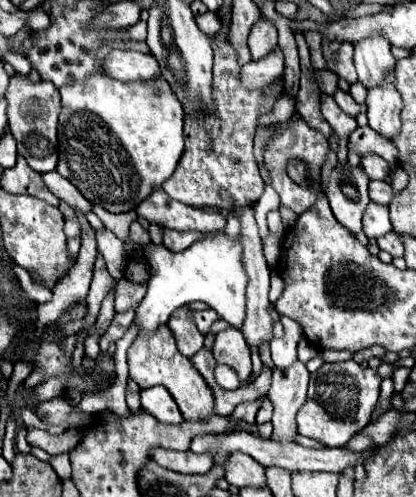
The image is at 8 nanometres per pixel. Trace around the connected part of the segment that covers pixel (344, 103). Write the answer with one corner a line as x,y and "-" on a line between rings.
337,90
333,98
335,98
337,106
339,106
339,108
349,116
355,117
359,112
366,112
367,110
365,103
360,105
357,104
357,102
351,98
351,94
347,94
347,92
343,92
343,90

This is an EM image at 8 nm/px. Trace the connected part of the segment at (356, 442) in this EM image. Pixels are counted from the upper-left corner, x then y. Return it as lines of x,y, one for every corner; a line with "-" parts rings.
355,434
353,438
351,438
351,442
345,446
345,448
351,448
351,450
359,450
359,448
371,448
371,446
375,446
373,444
373,440
367,436
367,434

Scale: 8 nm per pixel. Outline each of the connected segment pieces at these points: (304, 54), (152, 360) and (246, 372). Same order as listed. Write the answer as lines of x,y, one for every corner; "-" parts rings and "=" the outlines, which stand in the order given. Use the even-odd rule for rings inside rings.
295,32
297,46
299,46
299,58
301,58
301,90
297,94
297,112
301,118
315,130
323,133
326,139
329,139
332,129
319,110
319,88
313,78
313,66
309,60
309,46
301,38
301,34
=
161,324
153,334
141,332
141,336
137,336
135,342
131,344
131,348
127,350
127,362
129,362
131,380
137,382
141,390
151,388
155,384
165,386
171,392
173,400
177,402
183,418
199,420
199,418
207,418
213,414
211,388
205,384
201,374
197,374
197,370
193,368
189,358
185,358
183,354
177,352
173,332
169,330
167,324
=
227,328
215,336
213,356
217,362
227,364
233,370
237,370
237,374
243,382
249,380
249,376
251,376
251,352
249,352
249,346
247,346
247,342
239,330

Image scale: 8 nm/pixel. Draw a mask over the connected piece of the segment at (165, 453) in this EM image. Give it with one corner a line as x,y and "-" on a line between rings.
153,448
153,460
167,468
175,470
181,474
207,474
213,468
213,454
193,454
191,450
187,452
177,452
177,450
165,450
165,448

